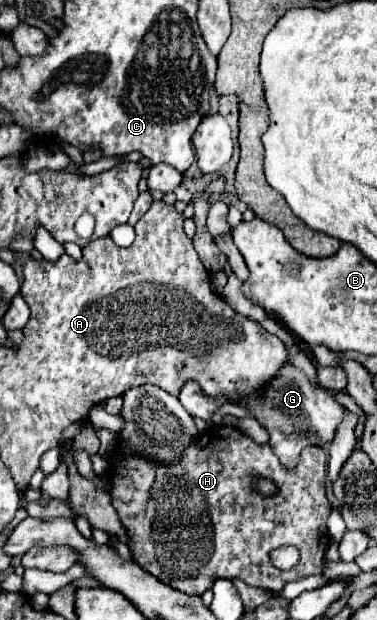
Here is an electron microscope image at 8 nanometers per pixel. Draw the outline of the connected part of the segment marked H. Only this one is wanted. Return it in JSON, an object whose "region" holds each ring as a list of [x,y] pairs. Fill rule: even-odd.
{"region":[[[217,424],[203,430],[193,444],[185,446],[181,460],[175,460],[173,464],[155,464],[153,460],[129,450],[129,446],[117,448],[109,456],[107,476],[113,482],[111,502],[119,512],[119,520],[129,536],[133,562],[175,590],[201,596],[219,578],[239,578],[249,586],[279,594],[287,582],[323,572],[321,560],[329,546],[327,516],[331,506],[325,496],[327,454],[319,446],[305,448],[297,466],[287,470],[273,454],[269,444],[257,444],[237,428]],[[253,474],[273,480],[279,492],[273,498],[259,496],[251,486]],[[287,544],[301,550],[301,560],[291,570],[279,570],[271,564],[269,552]]]}

